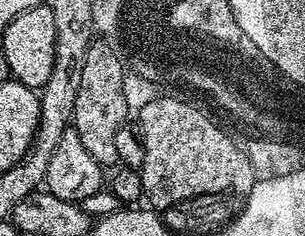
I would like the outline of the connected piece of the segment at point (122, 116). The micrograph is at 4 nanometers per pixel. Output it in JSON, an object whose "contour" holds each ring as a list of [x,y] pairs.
{"contour":[[[92,45],[88,49],[78,94],[75,96],[72,127],[77,130],[86,151],[101,167],[109,168],[108,166],[119,161],[115,138],[117,132],[127,123],[127,114],[130,114],[130,107],[120,89],[120,68],[116,58],[106,46]]]}

